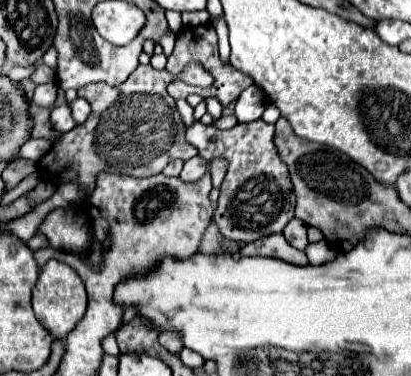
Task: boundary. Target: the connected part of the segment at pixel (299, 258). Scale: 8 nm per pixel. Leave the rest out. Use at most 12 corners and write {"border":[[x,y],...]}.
{"border":[[270,234],[246,244],[240,256],[278,258],[306,266],[304,252],[292,248],[284,234]]}

